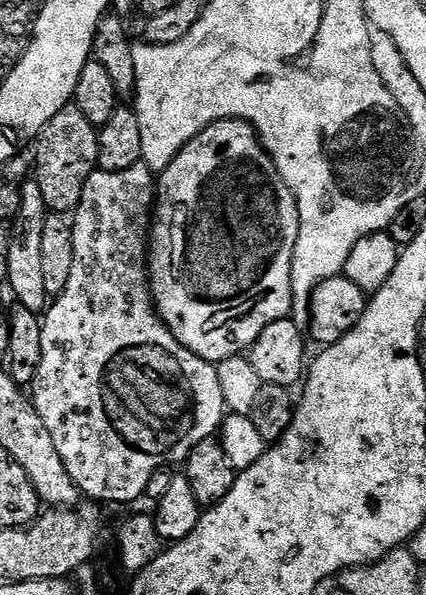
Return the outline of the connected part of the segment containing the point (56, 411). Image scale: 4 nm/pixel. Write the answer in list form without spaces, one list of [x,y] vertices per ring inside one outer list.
[[[137,164],[129,167],[125,171],[117,171],[116,173],[108,173],[106,171],[96,171],[89,175],[89,179],[83,188],[83,194],[79,200],[79,204],[73,213],[73,224],[71,230],[73,231],[73,271],[69,275],[69,283],[65,283],[63,292],[58,294],[50,302],[49,308],[46,310],[45,316],[42,318],[43,330],[41,331],[41,367],[37,371],[33,382],[33,400],[36,409],[38,409],[41,417],[45,421],[45,425],[52,433],[53,442],[57,445],[64,463],[67,465],[67,472],[70,473],[72,479],[78,485],[79,489],[84,494],[95,493],[95,497],[99,501],[135,501],[140,496],[141,498],[146,494],[149,487],[149,481],[153,477],[153,473],[157,471],[162,465],[170,465],[172,463],[186,462],[187,457],[193,451],[193,447],[197,447],[197,443],[201,443],[206,437],[215,437],[220,432],[223,420],[225,418],[225,402],[223,399],[223,381],[219,378],[218,368],[212,362],[205,360],[203,357],[198,357],[193,351],[186,349],[174,333],[167,328],[162,317],[159,316],[158,308],[153,300],[151,292],[151,283],[149,280],[149,234],[153,224],[153,210],[157,200],[157,177],[149,166],[145,164]]]

